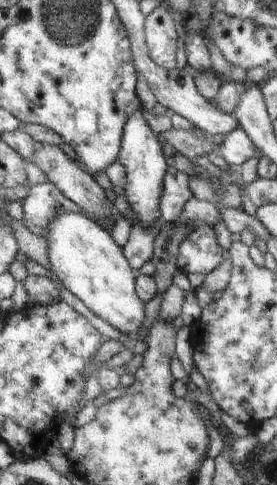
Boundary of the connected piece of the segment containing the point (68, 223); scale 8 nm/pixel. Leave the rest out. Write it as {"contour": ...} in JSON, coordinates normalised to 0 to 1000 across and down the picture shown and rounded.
{"contour":[[[217,437],[173,462],[166,478],[173,478],[173,487],[159,487],[159,495],[166,495],[166,511],[173,511],[184,557],[202,563],[227,592],[285,614],[325,641],[404,676],[477,695],[498,689],[498,680],[513,676],[513,664],[527,656],[527,643],[520,643],[527,631],[491,610],[491,559],[466,548],[462,536],[448,530],[444,511],[412,499],[397,476],[375,472],[361,462],[347,462],[332,449],[303,445],[303,437]]]}

